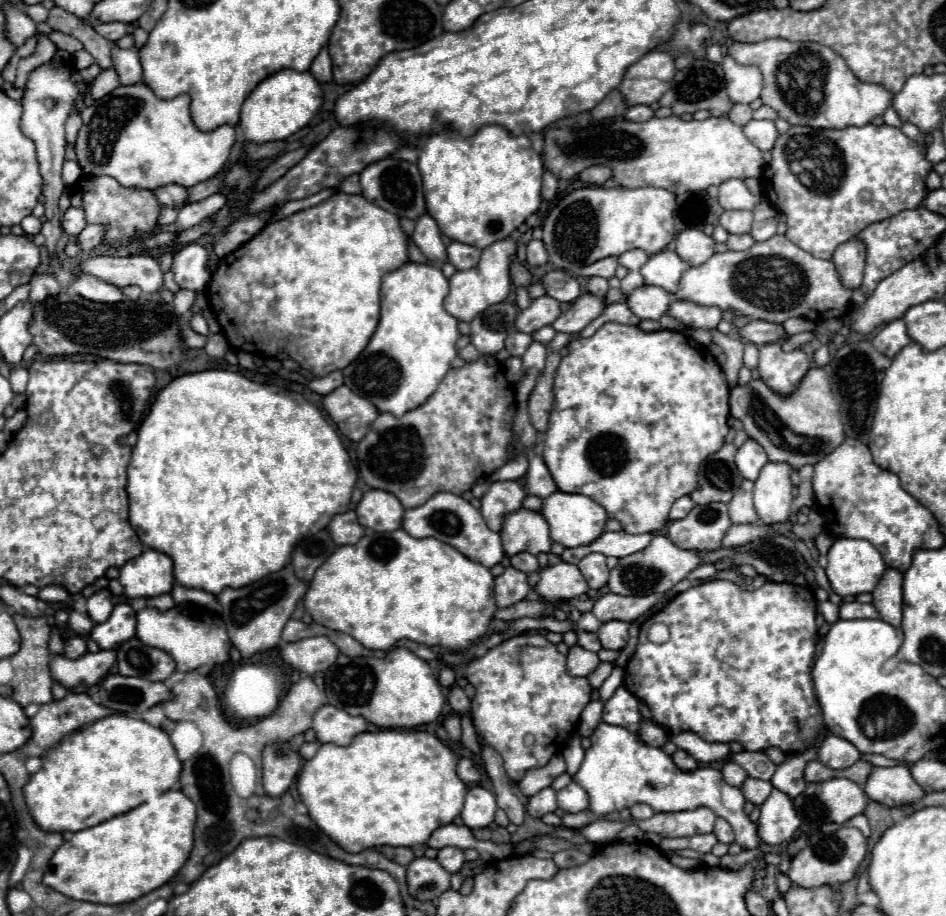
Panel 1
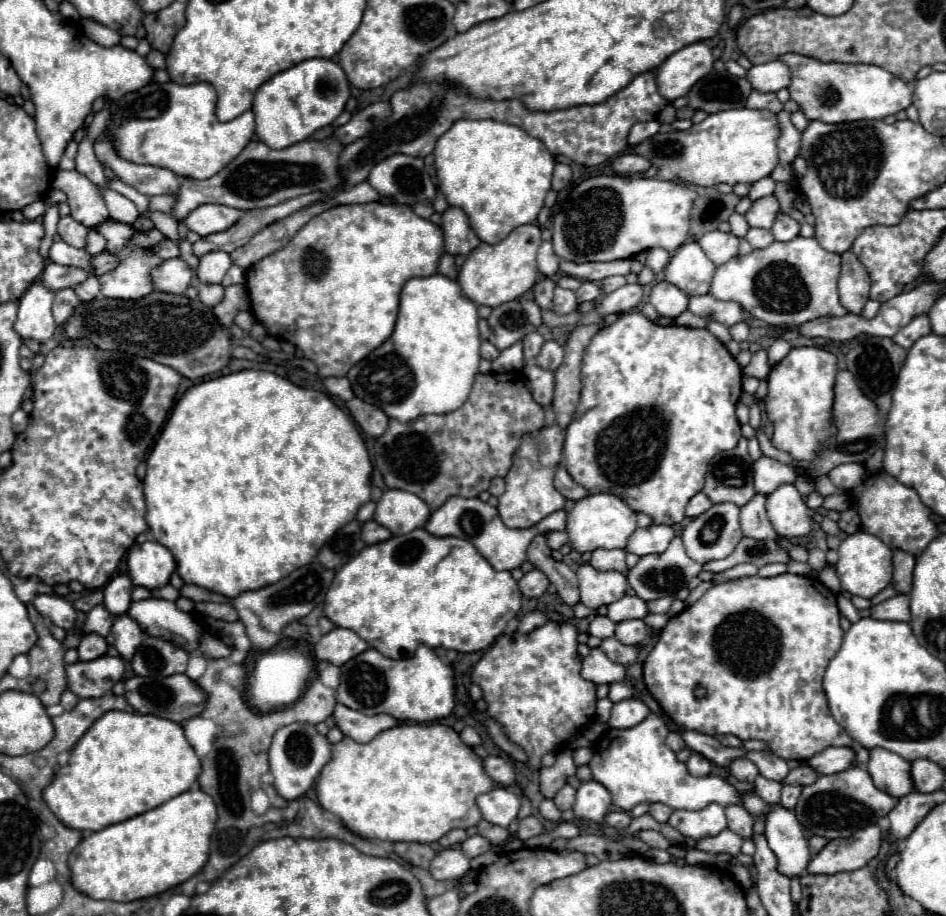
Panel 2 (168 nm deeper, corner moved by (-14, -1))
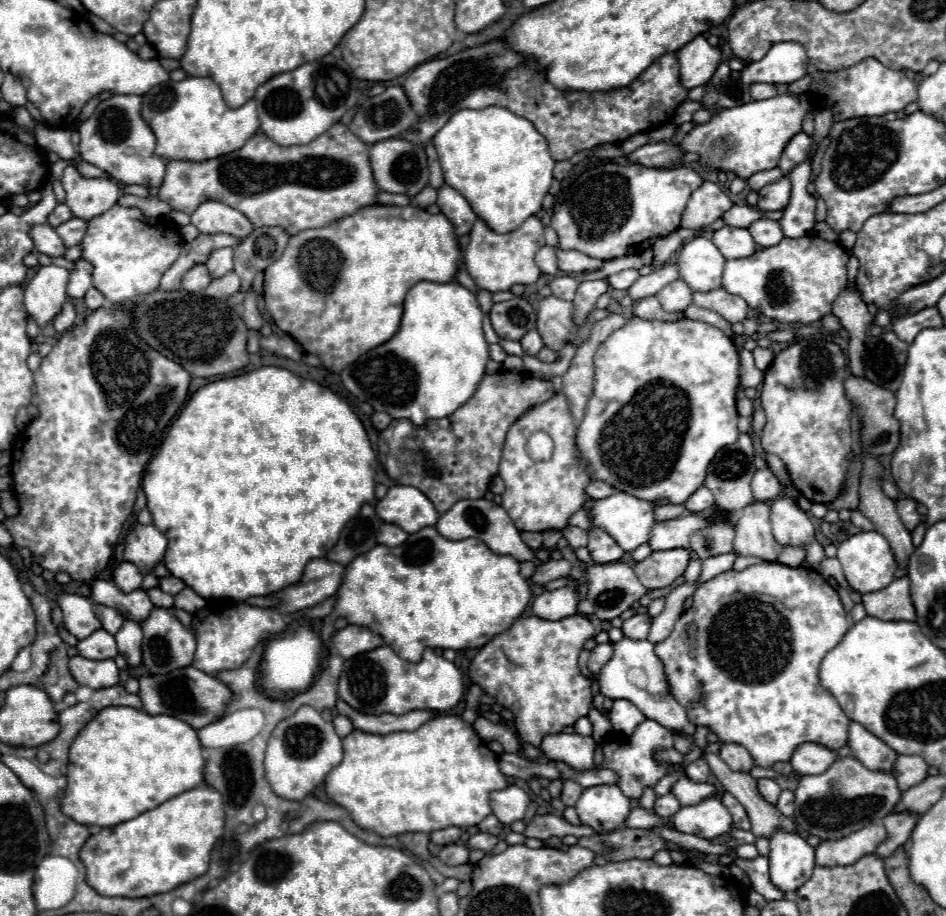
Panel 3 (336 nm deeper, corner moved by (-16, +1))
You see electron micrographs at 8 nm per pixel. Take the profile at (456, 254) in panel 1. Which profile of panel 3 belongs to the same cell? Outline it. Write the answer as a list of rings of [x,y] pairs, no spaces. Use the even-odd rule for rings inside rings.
[[[444,185],[438,189],[438,207],[448,217],[448,221],[454,225],[454,231],[458,237],[468,235],[472,229],[472,223],[476,221],[476,213],[468,205],[468,201],[452,187]]]

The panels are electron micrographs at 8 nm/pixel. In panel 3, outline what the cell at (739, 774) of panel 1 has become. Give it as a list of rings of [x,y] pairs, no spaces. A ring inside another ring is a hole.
[[[726,743],[720,749],[720,759],[732,769],[732,771],[750,771],[754,767],[752,757],[748,751],[736,743]]]

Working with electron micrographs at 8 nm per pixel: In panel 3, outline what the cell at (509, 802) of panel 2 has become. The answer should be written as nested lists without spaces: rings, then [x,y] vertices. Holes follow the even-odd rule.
[[[508,785],[508,787],[504,787],[500,791],[494,791],[490,795],[492,813],[504,825],[510,825],[518,819],[524,819],[528,803],[530,803],[530,797],[516,785]]]

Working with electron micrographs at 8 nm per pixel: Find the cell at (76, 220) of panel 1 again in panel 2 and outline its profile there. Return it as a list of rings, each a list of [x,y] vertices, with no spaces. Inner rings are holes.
[[[56,171],[54,189],[60,189],[68,197],[70,215],[78,223],[88,229],[94,229],[102,221],[108,219],[108,209],[102,197],[102,189],[98,189],[88,177],[78,171]]]

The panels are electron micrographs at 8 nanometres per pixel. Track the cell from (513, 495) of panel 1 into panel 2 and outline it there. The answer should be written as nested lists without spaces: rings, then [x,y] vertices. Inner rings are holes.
[[[556,423],[522,437],[522,441],[512,457],[512,467],[510,467],[508,475],[504,477],[506,491],[498,497],[498,513],[506,527],[530,529],[536,523],[540,523],[544,517],[548,517],[550,513],[564,507],[566,497],[562,497],[562,493],[558,493],[554,487],[554,475],[556,475],[556,469],[562,459],[562,445],[564,445],[564,433]],[[536,441],[546,443],[544,453],[536,451],[536,445],[534,445]]]

